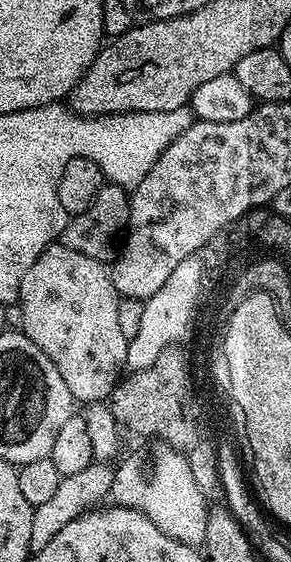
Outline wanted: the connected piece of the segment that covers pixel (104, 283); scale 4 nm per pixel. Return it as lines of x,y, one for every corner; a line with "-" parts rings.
55,241
44,249
44,253
24,273
24,281
20,281
17,310
22,310
20,330
45,353
60,369
60,377
64,377
64,385
68,385
68,393
82,405
100,403
109,400
126,367
126,344
124,333
120,333
120,320
116,317
119,293
112,285
107,264
96,261
92,257
84,257
84,253
76,253
76,249

